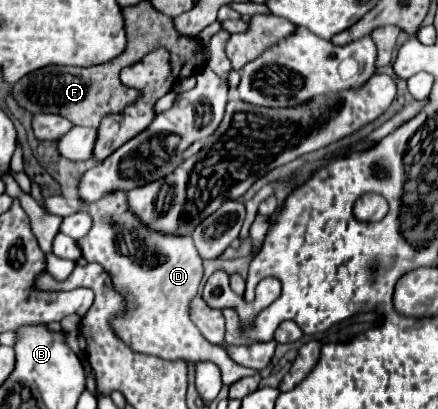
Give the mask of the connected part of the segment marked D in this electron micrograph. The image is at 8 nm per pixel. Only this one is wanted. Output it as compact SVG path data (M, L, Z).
M112 192L88 206L92 228L78 240L82 256L88 262L98 262L112 278L112 286L126 300L126 310L112 318L114 334L134 352L154 354L164 360L210 360L221 370L226 386L254 370L236 364L224 348L210 344L188 318L188 304L199 293L204 275L200 254L190 236L168 236L144 228L136 214L128 208L126 192Z

